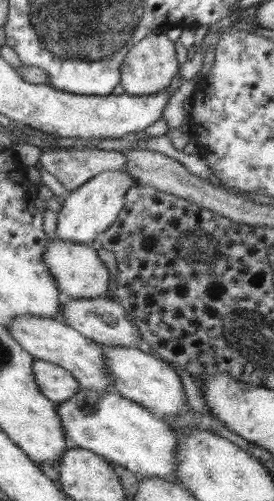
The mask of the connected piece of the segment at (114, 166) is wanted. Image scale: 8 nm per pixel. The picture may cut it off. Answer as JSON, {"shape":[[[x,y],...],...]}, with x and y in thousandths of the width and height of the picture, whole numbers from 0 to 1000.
{"shape":[[[332,289],[150,305],[146,327],[190,347],[248,385],[391,341],[467,345],[467,311],[453,303],[372,299]]]}

